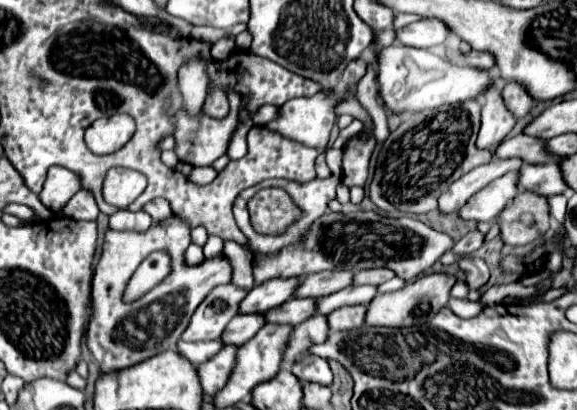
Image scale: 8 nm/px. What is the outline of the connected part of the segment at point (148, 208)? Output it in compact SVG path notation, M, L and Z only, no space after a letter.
M155 198L155 200L147 202L147 204L143 206L143 210L145 210L155 222L157 222L157 220L165 220L165 218L171 216L171 206L169 206L169 202L167 202L165 198Z

